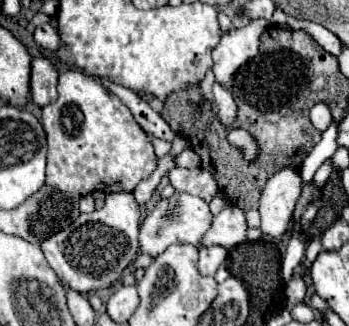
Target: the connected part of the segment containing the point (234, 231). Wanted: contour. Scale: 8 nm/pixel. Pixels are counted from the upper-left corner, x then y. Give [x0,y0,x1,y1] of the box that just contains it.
[201,205,247,247]

